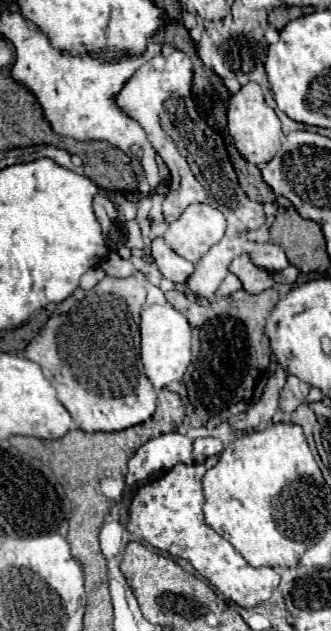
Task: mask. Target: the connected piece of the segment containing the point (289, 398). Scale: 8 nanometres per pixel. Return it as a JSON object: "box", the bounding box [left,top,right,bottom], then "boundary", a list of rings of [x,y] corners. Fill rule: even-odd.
{"box":[279,375,311,413],"boundary":[[[289,375],[289,377],[287,377],[287,383],[285,383],[283,391],[281,391],[281,401],[279,401],[281,411],[293,413],[299,405],[305,403],[309,389],[311,389],[311,387],[309,387],[307,383],[303,383],[301,379],[297,379],[295,375]]]}

